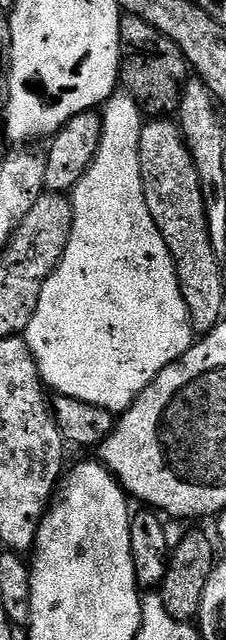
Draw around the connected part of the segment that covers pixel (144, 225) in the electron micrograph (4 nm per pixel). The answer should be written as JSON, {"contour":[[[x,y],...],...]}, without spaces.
{"contour":[[[114,95],[105,102],[103,106],[103,135],[99,143],[97,158],[93,160],[91,167],[83,175],[83,179],[79,179],[79,183],[73,188],[71,194],[73,202],[71,239],[67,243],[63,259],[57,265],[57,270],[43,283],[43,291],[39,295],[35,315],[23,334],[34,359],[37,360],[37,369],[41,373],[42,382],[52,392],[54,389],[54,394],[83,399],[83,403],[91,403],[95,407],[109,409],[114,415],[124,413],[136,401],[137,396],[157,378],[159,371],[163,371],[173,361],[178,361],[193,346],[195,340],[193,324],[189,318],[187,303],[183,303],[183,295],[177,278],[177,268],[171,259],[171,251],[167,251],[167,243],[163,243],[163,235],[159,235],[159,227],[155,227],[155,219],[151,219],[151,211],[147,211],[147,199],[143,191],[141,160],[139,159],[142,124],[141,106],[132,97]]]}

